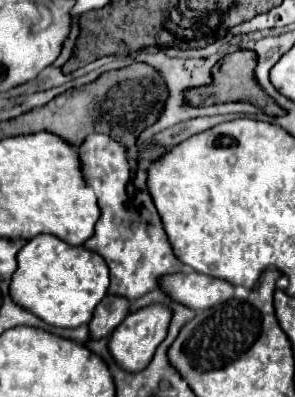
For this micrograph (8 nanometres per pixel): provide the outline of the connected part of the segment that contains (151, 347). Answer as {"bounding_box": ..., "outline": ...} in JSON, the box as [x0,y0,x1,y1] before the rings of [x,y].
{"bounding_box":[108,304,170,372],"outline":[[[160,304],[146,306],[134,314],[128,314],[124,318],[124,322],[118,324],[118,328],[112,332],[112,336],[108,340],[108,350],[114,358],[114,362],[126,372],[140,372],[142,368],[146,368],[146,364],[154,356],[156,346],[164,340],[168,324],[170,324],[170,310]]]}

